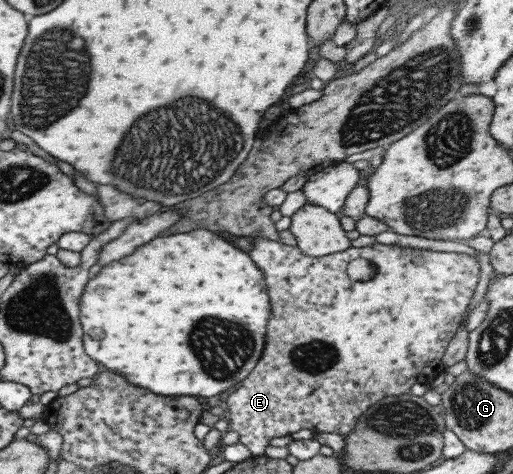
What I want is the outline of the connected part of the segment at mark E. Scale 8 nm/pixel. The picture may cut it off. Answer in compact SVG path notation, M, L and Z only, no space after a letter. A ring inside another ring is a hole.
M252 237L252 261L264 271L268 293L270 293L270 303L272 303L272 317L268 321L268 339L266 339L266 349L264 349L260 361L252 369L251 375L240 383L236 391L230 393L226 398L228 412L227 419L229 430L236 431L239 435L239 442L248 447L254 456L264 456L264 449L269 447L270 440L274 437L284 437L291 435L302 429L310 429L316 433L338 433L346 436L352 432L358 423L358 417L364 413L371 405L392 395L404 395L410 392L410 388L416 383L430 385L441 372L445 372L444 365L441 364L444 351L450 339L456 335L460 329L462 321L466 319L466 311L472 301L472 296L476 291L476 286L480 277L480 265L477 260L467 254L436 252L420 250L410 247L399 247L396 245L382 245L376 243L369 247L350 247L345 251L340 251L325 257L309 257L300 252L298 247L283 245L278 241L270 241L266 237ZM355 259L366 259L374 267L378 267L378 273L370 281L352 281L348 277L348 264Z

